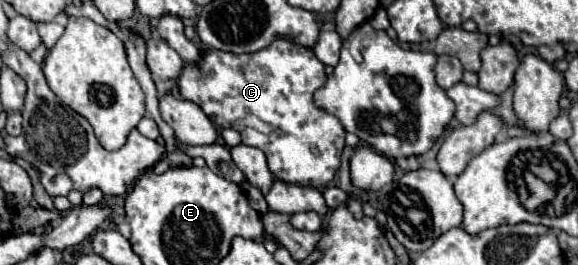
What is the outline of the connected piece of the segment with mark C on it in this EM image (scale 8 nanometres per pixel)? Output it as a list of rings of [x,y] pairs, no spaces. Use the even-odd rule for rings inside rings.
[[[275,39],[271,47],[251,55],[211,49],[201,57],[199,67],[185,65],[177,85],[181,97],[197,103],[217,127],[231,127],[241,133],[245,145],[259,147],[267,155],[275,179],[319,189],[333,179],[345,147],[345,129],[341,123],[313,103],[313,93],[323,87],[325,81],[325,65],[313,51],[289,39]],[[247,115],[277,127],[281,133],[261,133],[247,127],[243,123]]]

